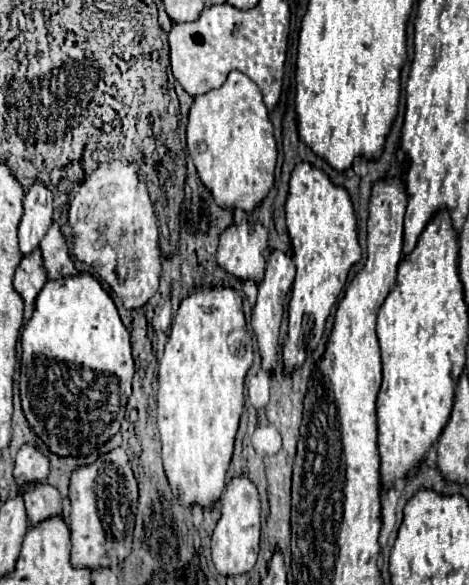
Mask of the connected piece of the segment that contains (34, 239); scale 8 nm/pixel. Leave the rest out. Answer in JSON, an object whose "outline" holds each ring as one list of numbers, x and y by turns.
{"outline":[[35,180,23,200,23,218,19,224,19,250,29,256,47,234,53,218,53,196,51,192]]}

